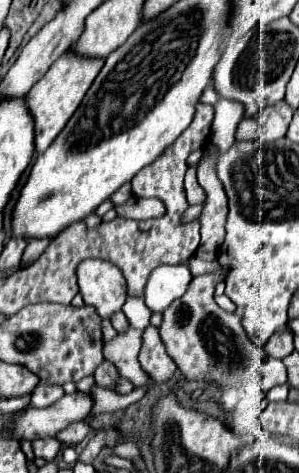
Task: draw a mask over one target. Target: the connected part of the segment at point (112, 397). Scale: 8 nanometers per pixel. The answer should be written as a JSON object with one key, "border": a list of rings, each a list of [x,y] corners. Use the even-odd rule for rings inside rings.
{"border":[[[94,385],[88,395],[92,399],[92,409],[90,409],[90,415],[98,415],[98,413],[114,413],[118,409],[126,409],[128,405],[140,401],[146,394],[146,390],[143,387],[136,387],[132,393],[128,395],[118,395],[116,391],[108,389],[108,387],[98,387]]]}

